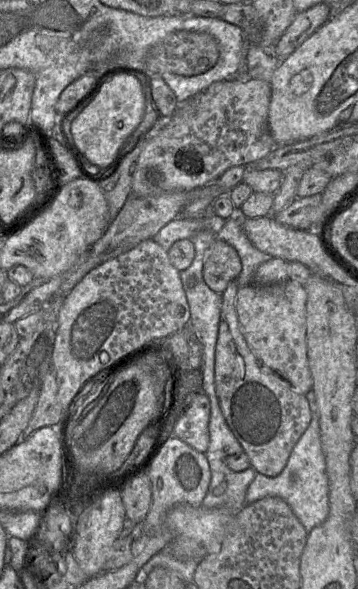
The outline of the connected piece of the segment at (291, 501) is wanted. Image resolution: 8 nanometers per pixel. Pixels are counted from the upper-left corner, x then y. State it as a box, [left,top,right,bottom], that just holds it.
[246,389,329,533]

